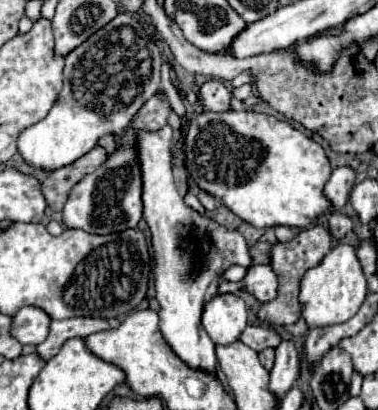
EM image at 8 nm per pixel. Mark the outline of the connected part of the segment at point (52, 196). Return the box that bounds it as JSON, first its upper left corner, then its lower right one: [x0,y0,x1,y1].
[43,146,107,210]

